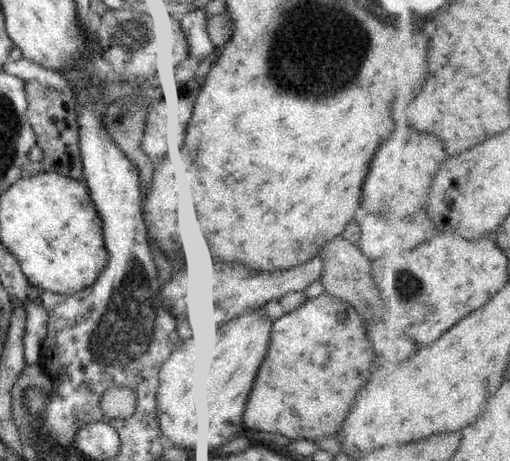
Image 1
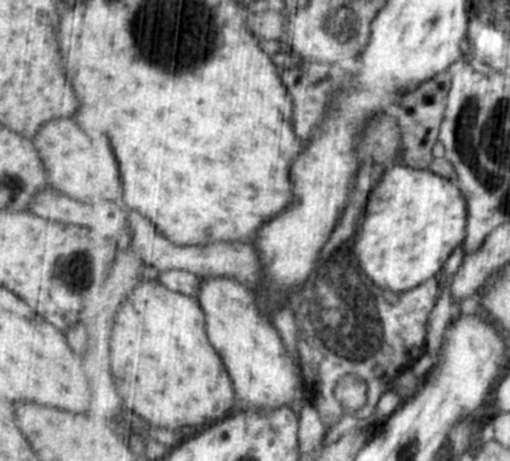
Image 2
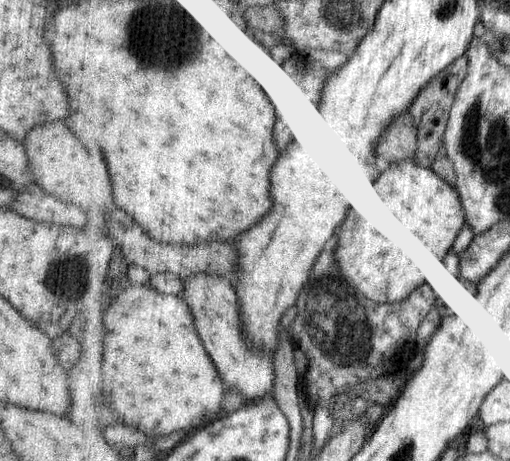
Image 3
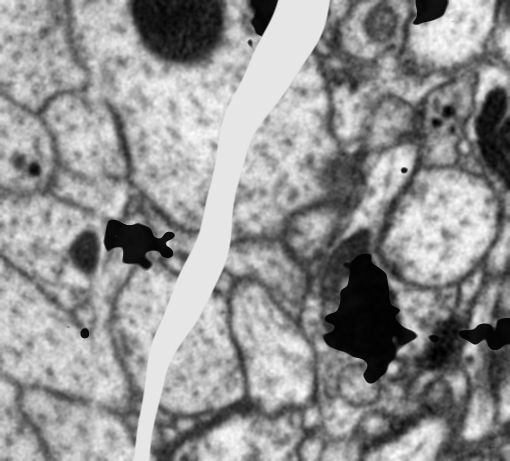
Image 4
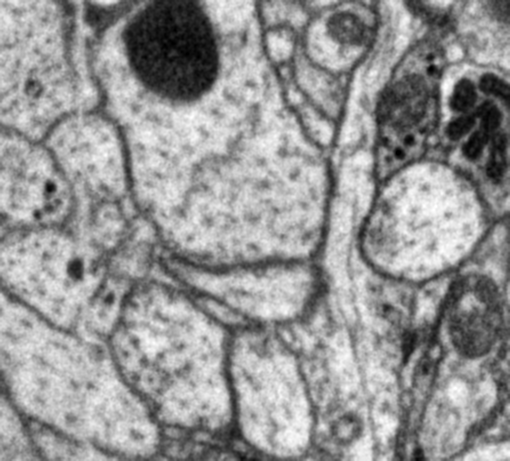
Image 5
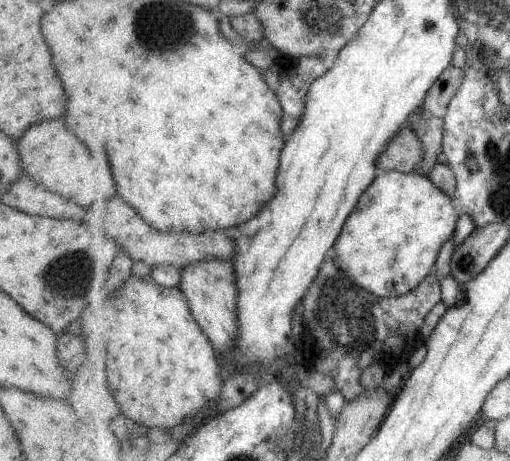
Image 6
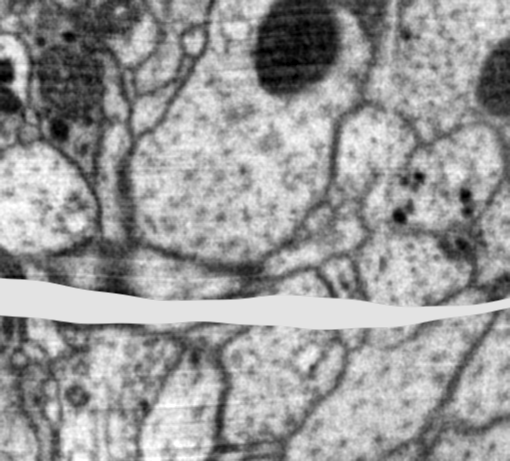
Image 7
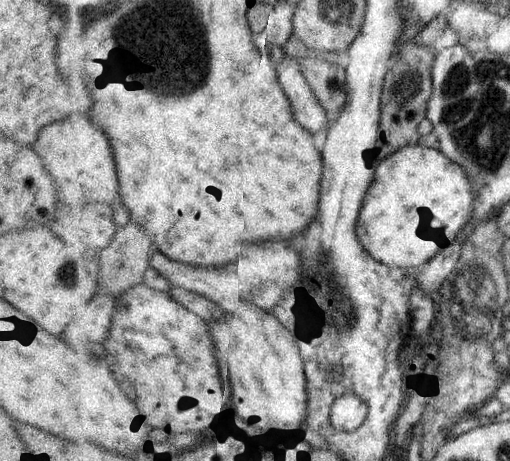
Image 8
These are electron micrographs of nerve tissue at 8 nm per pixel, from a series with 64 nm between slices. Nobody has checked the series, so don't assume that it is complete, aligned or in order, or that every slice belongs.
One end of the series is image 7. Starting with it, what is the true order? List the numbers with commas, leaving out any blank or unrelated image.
7, 5, 8, 1, 4, 2, 3, 6

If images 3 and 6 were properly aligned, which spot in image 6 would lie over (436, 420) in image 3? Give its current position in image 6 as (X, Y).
(443, 413)

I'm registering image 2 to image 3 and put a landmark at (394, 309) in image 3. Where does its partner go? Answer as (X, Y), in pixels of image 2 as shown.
(402, 301)

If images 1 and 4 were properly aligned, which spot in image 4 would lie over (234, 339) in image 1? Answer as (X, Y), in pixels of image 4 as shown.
(266, 320)

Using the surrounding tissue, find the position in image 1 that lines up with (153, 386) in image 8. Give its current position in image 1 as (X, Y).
(321, 394)

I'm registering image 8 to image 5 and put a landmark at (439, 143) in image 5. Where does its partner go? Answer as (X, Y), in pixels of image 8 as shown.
(436, 127)

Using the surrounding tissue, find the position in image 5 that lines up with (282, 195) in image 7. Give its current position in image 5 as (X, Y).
(183, 203)

